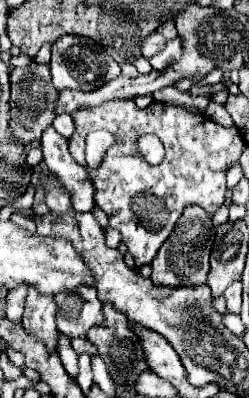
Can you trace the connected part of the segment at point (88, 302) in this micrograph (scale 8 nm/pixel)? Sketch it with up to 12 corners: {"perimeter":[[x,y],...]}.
{"perimeter":[[94,286],[68,296],[56,314],[58,330],[86,338],[106,320]]}

